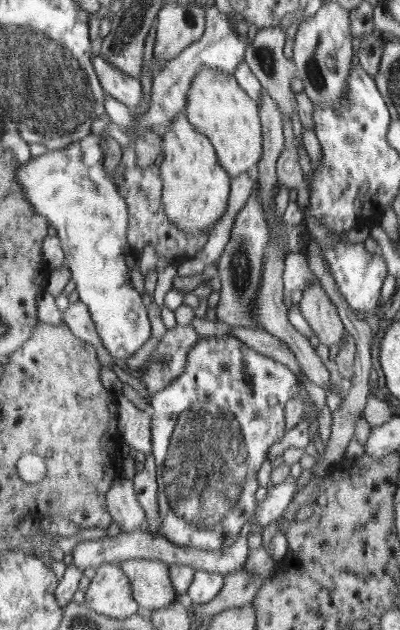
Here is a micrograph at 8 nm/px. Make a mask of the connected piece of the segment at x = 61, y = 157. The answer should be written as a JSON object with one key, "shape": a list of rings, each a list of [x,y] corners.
{"shape":[[[92,133],[91,137],[87,139],[80,140],[79,143],[71,144],[68,148],[56,149],[56,150],[46,150],[44,154],[40,156],[31,156],[28,163],[22,164],[19,167],[18,179],[19,182],[23,184],[24,195],[27,196],[28,201],[35,208],[37,213],[47,217],[51,221],[52,226],[56,229],[56,234],[59,236],[59,240],[65,254],[66,263],[71,270],[71,278],[76,282],[76,290],[79,292],[80,305],[83,305],[86,310],[91,314],[92,320],[94,321],[98,335],[102,339],[103,345],[108,349],[111,356],[121,358],[123,361],[131,356],[136,350],[150,338],[150,322],[148,322],[148,316],[146,316],[146,306],[142,304],[142,298],[140,294],[134,290],[134,286],[130,284],[130,272],[128,272],[128,266],[124,262],[124,248],[129,246],[126,244],[126,224],[128,224],[128,210],[126,210],[126,204],[124,204],[124,197],[118,193],[118,187],[114,185],[114,178],[111,177],[106,171],[104,171],[104,134],[98,136]]]}

